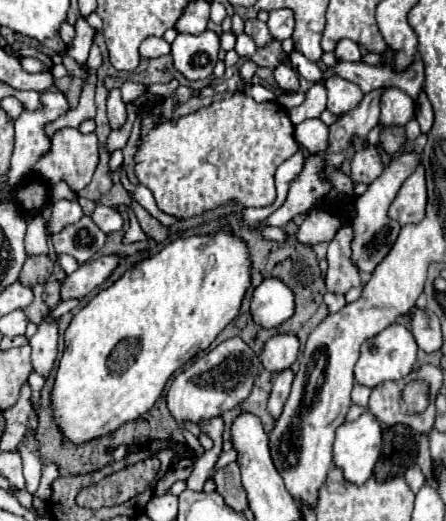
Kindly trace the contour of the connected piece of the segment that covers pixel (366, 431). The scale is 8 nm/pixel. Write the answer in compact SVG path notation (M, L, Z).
M365 413L355 421L345 421L337 429L333 445L333 461L343 469L347 481L363 485L381 453L381 425L373 413Z

